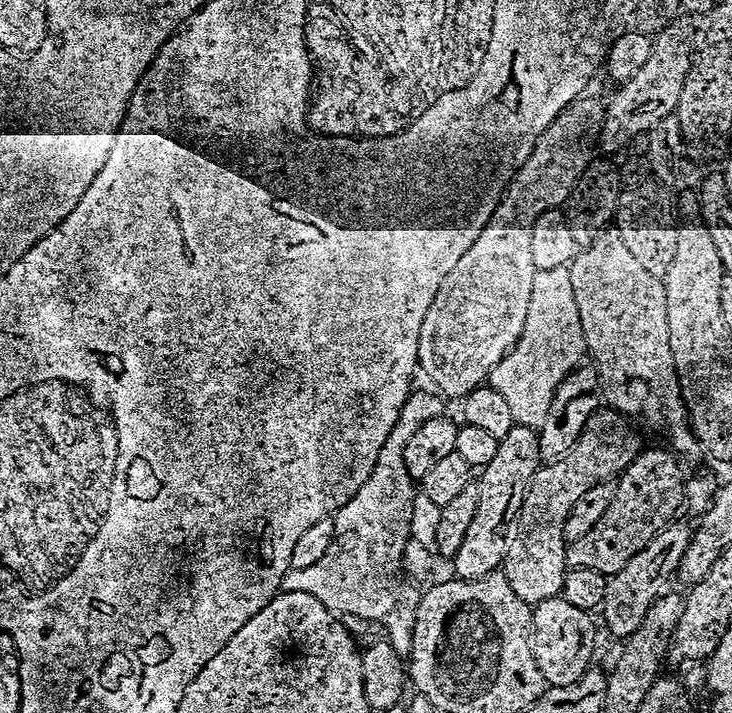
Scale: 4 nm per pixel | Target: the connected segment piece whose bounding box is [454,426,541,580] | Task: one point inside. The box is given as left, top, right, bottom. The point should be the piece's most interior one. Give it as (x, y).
(496, 523)

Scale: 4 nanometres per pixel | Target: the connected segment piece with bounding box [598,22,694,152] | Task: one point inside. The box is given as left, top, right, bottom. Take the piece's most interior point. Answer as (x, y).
(634, 109)

